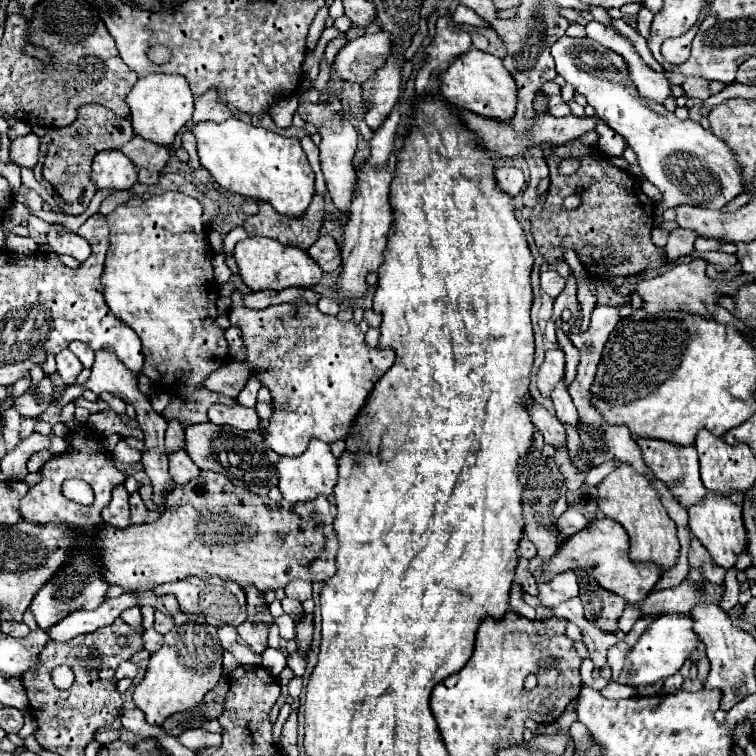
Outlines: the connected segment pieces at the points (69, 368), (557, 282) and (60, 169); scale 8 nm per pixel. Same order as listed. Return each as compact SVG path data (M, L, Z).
M68 348L56 354L56 364L58 364L58 372L60 372L60 376L62 376L62 380L66 384L74 384L76 378L78 378L78 374L84 368L82 362Z
M548 270L548 272L542 272L540 274L540 282L542 282L542 290L548 294L548 296L552 296L552 298L556 298L562 290L564 290L564 278L556 272L556 270Z
M100 104L80 106L78 118L70 126L52 128L46 136L42 136L40 158L34 168L36 180L54 196L64 214L78 216L88 208L96 194L96 186L92 186L90 180L92 158L102 150L120 150L122 144L132 140L132 136L134 130L128 118L120 118Z

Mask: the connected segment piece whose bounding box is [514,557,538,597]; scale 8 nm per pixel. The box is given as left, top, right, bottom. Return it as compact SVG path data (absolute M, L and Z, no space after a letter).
M520 557L515 571L514 582L523 586L527 593L537 597L538 588L534 577L528 572L529 560Z

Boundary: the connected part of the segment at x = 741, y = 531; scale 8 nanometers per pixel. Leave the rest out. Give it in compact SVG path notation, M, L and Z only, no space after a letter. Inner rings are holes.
M708 492L706 500L700 502L700 506L688 508L692 534L710 552L712 560L718 566L722 566L724 570L734 568L738 556L744 554L746 552L746 546L748 546L748 534L746 534L744 520L742 520L742 500L744 500L744 494L742 492L734 492L732 496L718 496L718 494Z

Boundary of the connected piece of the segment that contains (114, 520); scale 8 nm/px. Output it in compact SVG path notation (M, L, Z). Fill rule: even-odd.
M116 486L112 492L110 504L102 510L102 520L116 528L130 526L130 510L128 510L128 492L124 486Z

